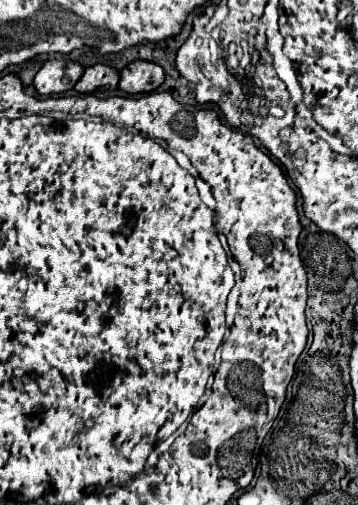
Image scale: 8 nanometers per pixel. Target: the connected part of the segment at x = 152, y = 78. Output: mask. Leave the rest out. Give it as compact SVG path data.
M134 60L120 72L120 88L130 94L154 92L164 82L164 70L150 60Z

